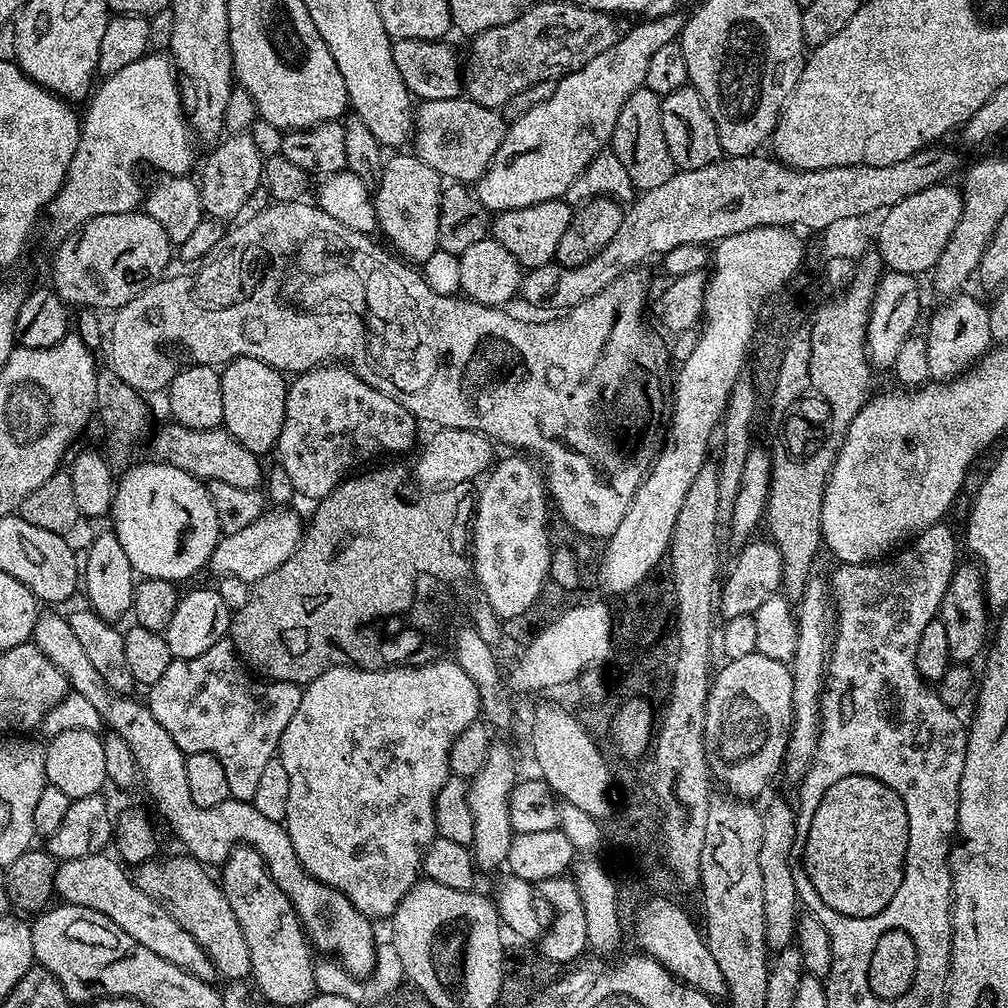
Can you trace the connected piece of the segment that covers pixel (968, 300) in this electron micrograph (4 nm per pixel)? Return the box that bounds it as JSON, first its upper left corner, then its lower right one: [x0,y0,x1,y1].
[926,294,993,382]

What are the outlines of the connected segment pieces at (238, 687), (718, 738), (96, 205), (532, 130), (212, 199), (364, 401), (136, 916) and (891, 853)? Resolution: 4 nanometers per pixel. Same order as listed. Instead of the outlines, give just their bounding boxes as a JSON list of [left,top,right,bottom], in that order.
[[147,638,302,802],[704,651,792,798],[44,54,196,246],[474,10,685,213],[198,132,266,222],[275,362,418,502],[55,854,218,982],[802,778,908,918]]

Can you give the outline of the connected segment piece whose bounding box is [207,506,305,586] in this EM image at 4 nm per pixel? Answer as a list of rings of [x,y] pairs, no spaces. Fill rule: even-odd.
[[[288,506],[273,507],[264,511],[245,529],[229,536],[221,535],[212,557],[207,562],[207,567],[213,568],[217,577],[242,578],[242,582],[250,586],[264,578],[266,574],[270,574],[272,570],[277,570],[278,566],[282,566],[282,562],[286,562],[286,558],[294,554],[294,550],[299,547],[304,536],[305,525],[302,520],[300,524],[299,514],[291,512],[290,509],[291,507]]]

